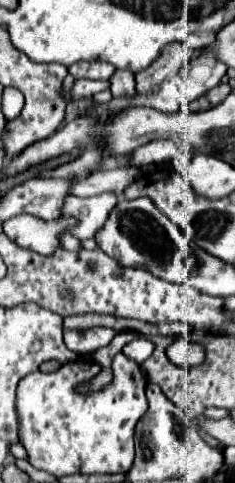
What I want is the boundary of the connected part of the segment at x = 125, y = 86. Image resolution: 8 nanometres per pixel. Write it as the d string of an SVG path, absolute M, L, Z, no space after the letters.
M117 70L111 78L111 94L113 96L135 96L137 90L135 90L135 78L131 72L125 72L125 70Z

